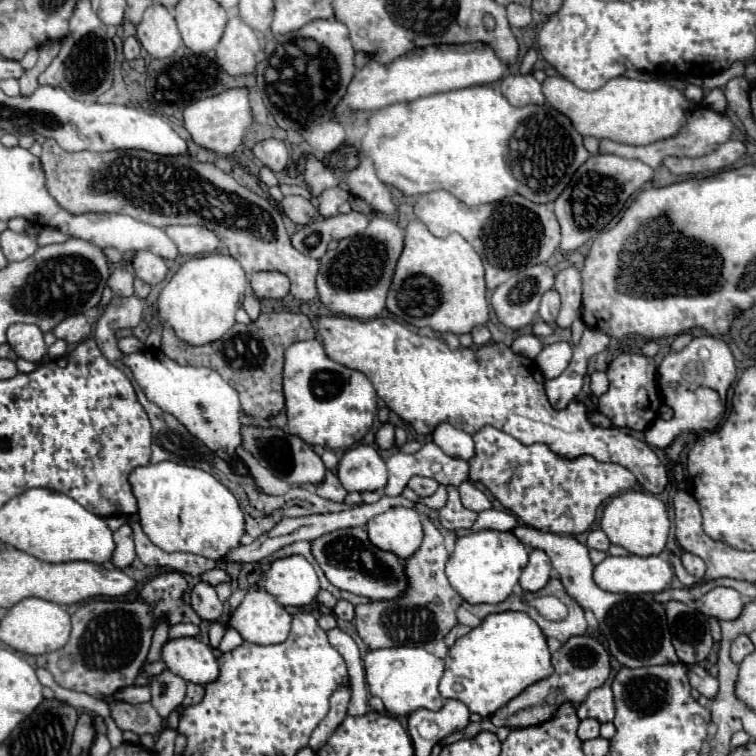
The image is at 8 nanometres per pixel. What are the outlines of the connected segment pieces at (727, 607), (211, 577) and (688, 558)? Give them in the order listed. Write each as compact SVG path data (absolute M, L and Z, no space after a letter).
M715 587L709 593L705 593L699 601L695 601L697 609L709 617L733 621L743 611L743 599L739 591L729 587Z
M211 569L211 571L205 571L203 575L201 575L201 581L207 581L207 583L211 583L211 585L217 585L217 583L223 583L223 581L231 581L231 577L227 575L227 571L223 571L223 569Z
M685 551L681 555L681 561L683 561L683 567L687 569L689 575L693 575L693 577L703 577L705 575L705 561L701 557Z

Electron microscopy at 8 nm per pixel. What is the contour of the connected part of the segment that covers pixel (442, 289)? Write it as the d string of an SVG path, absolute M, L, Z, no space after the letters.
M419 219L405 227L403 253L395 267L395 277L387 295L387 309L413 327L431 327L439 333L469 333L475 325L489 319L487 287L483 263L475 249L453 233L445 239L435 237Z

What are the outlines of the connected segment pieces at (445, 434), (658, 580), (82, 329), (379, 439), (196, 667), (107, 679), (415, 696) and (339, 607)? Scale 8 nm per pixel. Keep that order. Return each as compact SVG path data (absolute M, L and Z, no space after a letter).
M441 423L435 431L433 431L433 441L443 449L443 453L447 453L449 457L459 457L469 461L475 455L475 443L473 437L461 429L455 429L449 423Z
M665 552L650 557L639 557L637 555L627 555L627 557L607 557L601 561L595 571L593 571L595 583L603 591L611 593L661 593L671 587L673 581L673 571Z
M71 315L53 329L53 335L67 343L81 343L89 337L89 333L91 333L91 327L83 315Z
M385 423L377 433L375 433L375 443L381 449L391 449L395 447L395 427L391 423Z
M195 637L169 639L163 647L163 661L169 671L191 683L207 685L219 675L211 647Z
M161 573L145 583L137 601L103 601L95 599L77 609L73 619L73 631L63 649L37 657L37 667L47 667L53 679L73 691L83 691L93 697L113 695L115 691L135 683L135 677L147 657L151 645L151 623L159 623L163 617L175 623L201 623L201 617L183 603L181 595L187 589L187 581L181 573Z
M393 647L369 651L363 659L365 677L373 697L385 703L385 709L393 717L407 717L417 709L439 711L443 707L443 697L439 695L439 679L443 677L443 659L427 653L421 647Z
M337 601L333 613L335 613L339 619L343 619L343 621L353 621L353 617L355 617L355 607L353 607L349 601Z

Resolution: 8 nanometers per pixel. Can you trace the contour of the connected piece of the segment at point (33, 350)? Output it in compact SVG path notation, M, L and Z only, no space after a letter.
M31 323L11 325L7 329L7 341L9 341L11 349L27 361L39 363L47 353L47 345L43 341L41 329L37 325L31 325Z

